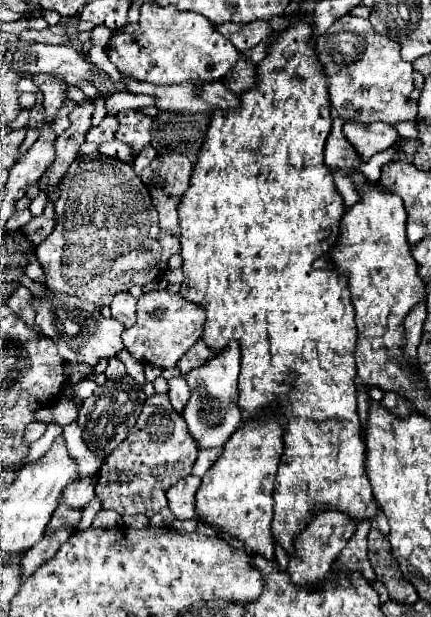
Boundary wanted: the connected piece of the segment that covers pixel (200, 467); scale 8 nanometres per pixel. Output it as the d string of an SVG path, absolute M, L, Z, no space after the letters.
M214 447L214 449L204 449L204 451L200 451L200 453L198 453L198 459L196 459L194 467L192 467L192 475L202 477L202 475L214 465L214 461L220 457L220 453L222 453L222 447Z

